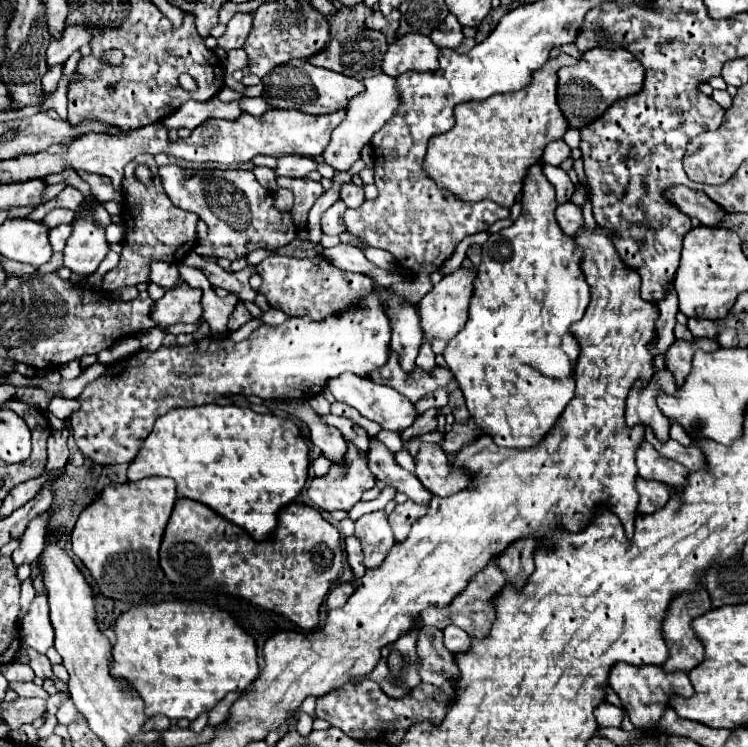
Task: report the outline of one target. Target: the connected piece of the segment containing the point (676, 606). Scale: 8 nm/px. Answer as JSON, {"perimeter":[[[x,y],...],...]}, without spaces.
{"perimeter":[[[706,589],[696,591],[696,593],[678,595],[678,597],[672,601],[672,607],[668,609],[668,615],[666,615],[666,619],[664,619],[664,637],[666,637],[666,641],[670,643],[670,657],[668,657],[668,661],[662,665],[664,671],[668,671],[668,673],[674,673],[674,671],[690,673],[696,665],[702,663],[702,659],[704,659],[704,643],[698,639],[698,635],[694,635],[694,631],[692,631],[692,621],[694,621],[696,617],[704,615],[708,609],[712,609],[712,603],[710,603],[710,597],[708,597]]]}

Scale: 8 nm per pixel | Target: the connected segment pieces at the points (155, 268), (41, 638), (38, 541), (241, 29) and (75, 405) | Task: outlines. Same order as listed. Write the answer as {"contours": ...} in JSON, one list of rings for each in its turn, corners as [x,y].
{"contours":[[[[152,263],[150,267],[152,275],[150,275],[150,281],[168,289],[168,287],[174,287],[178,281],[180,281],[180,273],[178,273],[178,267],[172,265],[172,263]]],[[[46,593],[34,597],[34,601],[30,605],[30,611],[26,613],[26,617],[22,621],[20,635],[22,635],[24,643],[28,643],[38,653],[46,653],[48,647],[52,647],[54,631],[52,631],[50,619],[48,619]]],[[[48,513],[38,515],[28,523],[26,533],[20,539],[20,547],[12,553],[12,561],[16,567],[22,563],[34,563],[40,557],[44,549],[46,529],[48,529]]],[[[236,13],[228,23],[226,33],[218,39],[218,47],[222,47],[224,51],[240,49],[244,45],[244,41],[248,39],[250,29],[252,29],[252,15],[250,13]]],[[[58,396],[54,397],[48,406],[49,412],[61,420],[68,420],[79,408],[80,405],[75,399],[64,399]]]]}

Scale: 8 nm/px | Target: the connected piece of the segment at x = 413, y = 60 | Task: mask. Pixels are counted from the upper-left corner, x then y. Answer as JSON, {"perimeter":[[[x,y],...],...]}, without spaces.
{"perimeter":[[[404,35],[388,45],[382,59],[382,71],[398,77],[410,69],[414,71],[434,71],[438,67],[440,49],[426,35]]]}

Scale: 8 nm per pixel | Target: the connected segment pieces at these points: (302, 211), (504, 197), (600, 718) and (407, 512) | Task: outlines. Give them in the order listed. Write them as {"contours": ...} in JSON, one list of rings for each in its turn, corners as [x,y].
{"contours":[[[[278,177],[278,185],[294,193],[294,207],[290,213],[292,213],[296,227],[304,229],[308,211],[314,205],[314,201],[324,193],[324,187],[310,179],[290,179],[290,177]]],[[[560,53],[532,75],[530,87],[508,95],[492,95],[484,101],[456,105],[456,125],[428,141],[428,153],[422,163],[426,175],[432,177],[442,191],[450,191],[458,199],[490,199],[510,209],[522,191],[522,179],[528,167],[540,161],[544,147],[560,139],[568,129],[556,103],[556,71],[574,63],[576,59]]],[[[608,701],[600,703],[594,711],[596,721],[600,727],[622,727],[622,719],[624,719],[624,711]]],[[[406,501],[402,505],[396,505],[396,509],[390,513],[390,527],[394,531],[396,541],[404,541],[408,537],[408,529],[412,527],[412,523],[416,523],[416,519],[420,519],[426,513],[424,505],[416,505],[412,501]]]]}

